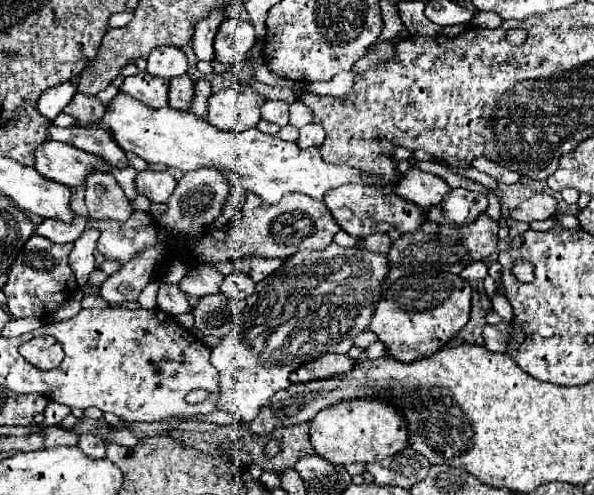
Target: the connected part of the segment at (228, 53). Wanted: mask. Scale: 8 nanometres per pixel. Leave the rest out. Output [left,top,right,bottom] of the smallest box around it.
[214,17,256,65]

